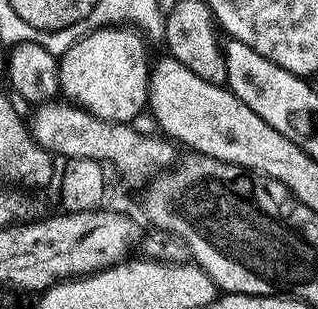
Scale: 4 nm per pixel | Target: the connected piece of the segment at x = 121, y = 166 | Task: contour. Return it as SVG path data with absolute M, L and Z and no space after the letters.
M52 101L41 103L29 115L29 130L32 139L50 151L52 156L63 155L64 160L75 158L89 158L102 161L109 165L112 163L119 171L124 171L124 176L129 177L135 171L144 171L151 165L156 165L163 159L167 149L161 146L162 138L150 139L139 131L134 131L134 126L126 123L107 123L96 115L91 115L83 108L72 105L70 102Z

